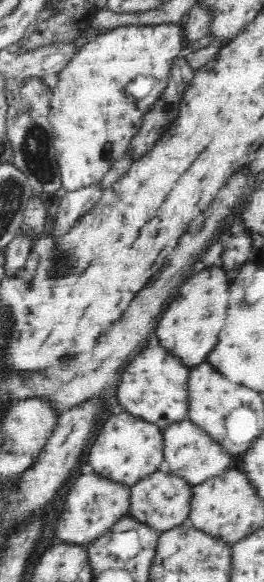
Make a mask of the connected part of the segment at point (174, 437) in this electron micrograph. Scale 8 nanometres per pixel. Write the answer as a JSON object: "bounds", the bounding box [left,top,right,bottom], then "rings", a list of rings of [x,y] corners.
{"bounds":[164,420,238,486],"rings":[[[189,420],[170,424],[164,430],[164,468],[185,478],[192,486],[202,484],[207,479],[220,476],[237,466],[238,457],[212,437],[205,429]]]}

